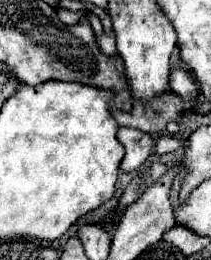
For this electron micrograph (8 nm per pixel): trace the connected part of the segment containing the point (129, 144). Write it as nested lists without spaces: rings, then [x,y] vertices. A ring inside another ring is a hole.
[[[119,127],[117,139],[125,149],[125,157],[121,161],[121,171],[133,171],[145,163],[145,159],[151,155],[151,145],[153,139],[151,135],[129,129],[129,127]]]

